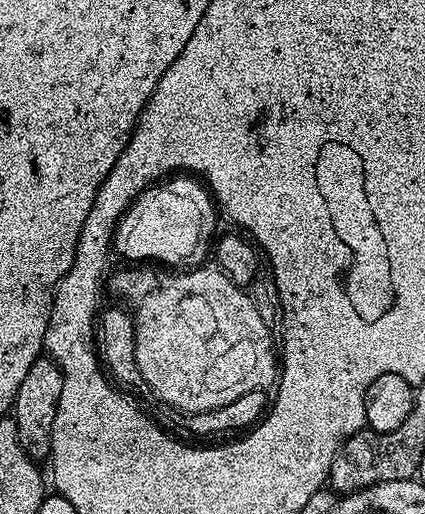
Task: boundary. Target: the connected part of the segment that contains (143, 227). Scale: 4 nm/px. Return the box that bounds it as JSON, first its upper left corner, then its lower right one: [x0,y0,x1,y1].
[113,176,216,268]

